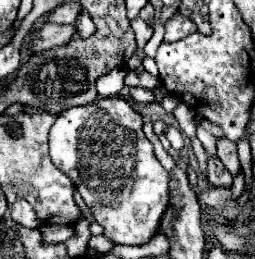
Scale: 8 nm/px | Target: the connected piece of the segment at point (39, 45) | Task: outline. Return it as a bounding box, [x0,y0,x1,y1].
[28,22,76,52]

